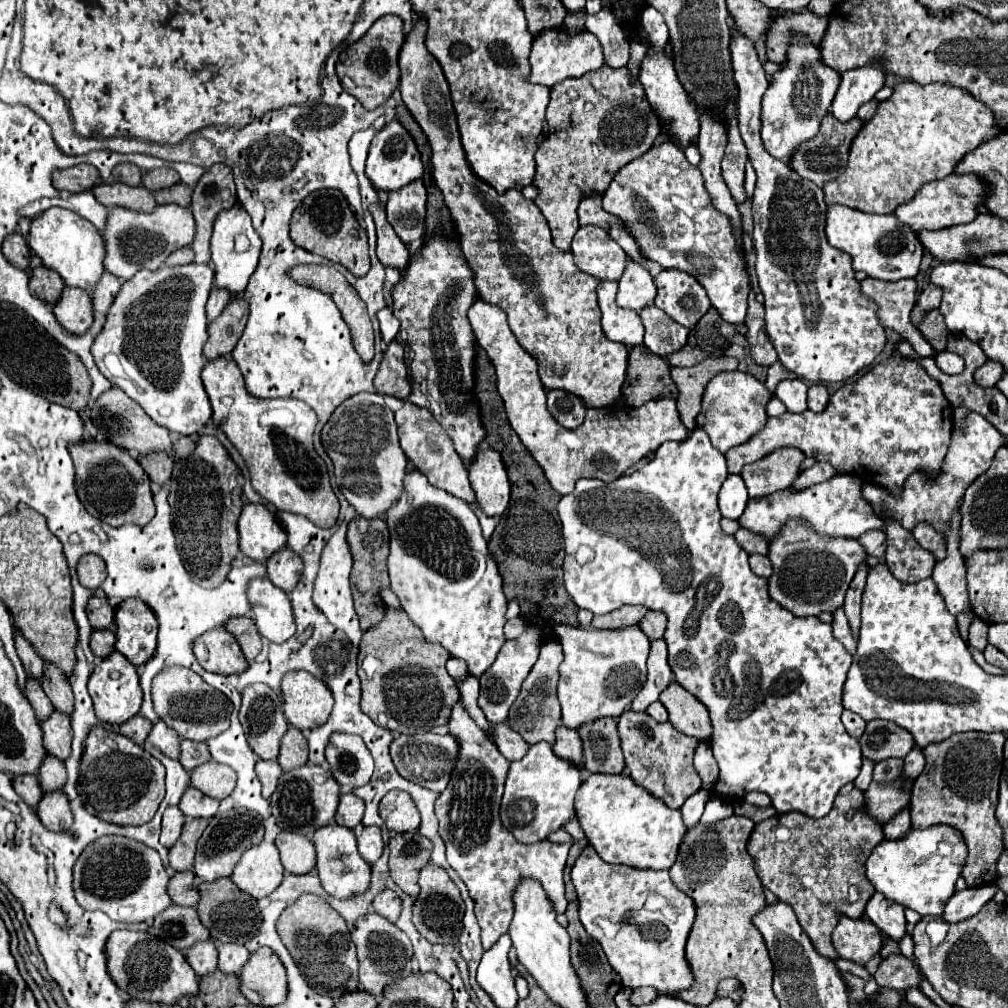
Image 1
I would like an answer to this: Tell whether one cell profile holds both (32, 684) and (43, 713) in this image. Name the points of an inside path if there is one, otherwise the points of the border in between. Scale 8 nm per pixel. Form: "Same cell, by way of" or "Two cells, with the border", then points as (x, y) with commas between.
Same cell, by way of (37, 699)

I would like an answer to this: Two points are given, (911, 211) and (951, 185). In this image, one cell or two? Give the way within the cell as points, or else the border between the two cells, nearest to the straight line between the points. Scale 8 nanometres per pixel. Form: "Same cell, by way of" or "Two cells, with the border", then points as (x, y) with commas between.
Same cell, by way of (928, 207)

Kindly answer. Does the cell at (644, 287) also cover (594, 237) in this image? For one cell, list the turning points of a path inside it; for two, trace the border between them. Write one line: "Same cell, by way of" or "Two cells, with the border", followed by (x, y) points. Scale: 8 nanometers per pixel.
Two cells, with the border (617, 281), (619, 281), (619, 279), (622, 277), (628, 259)

